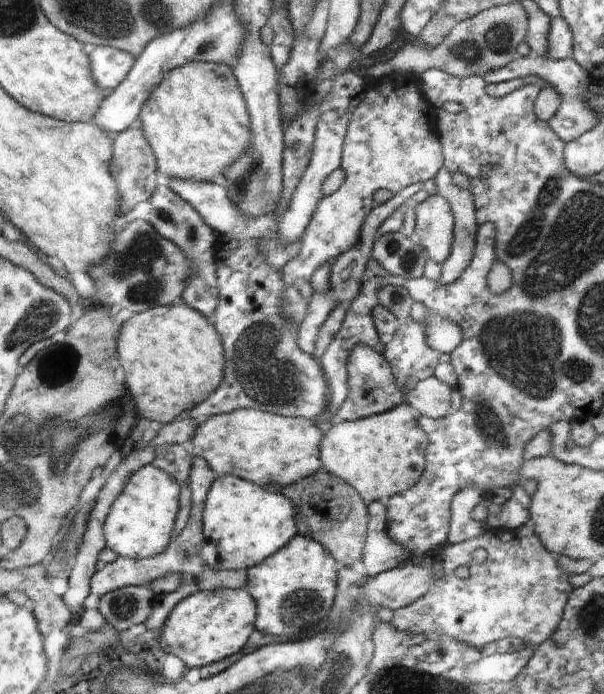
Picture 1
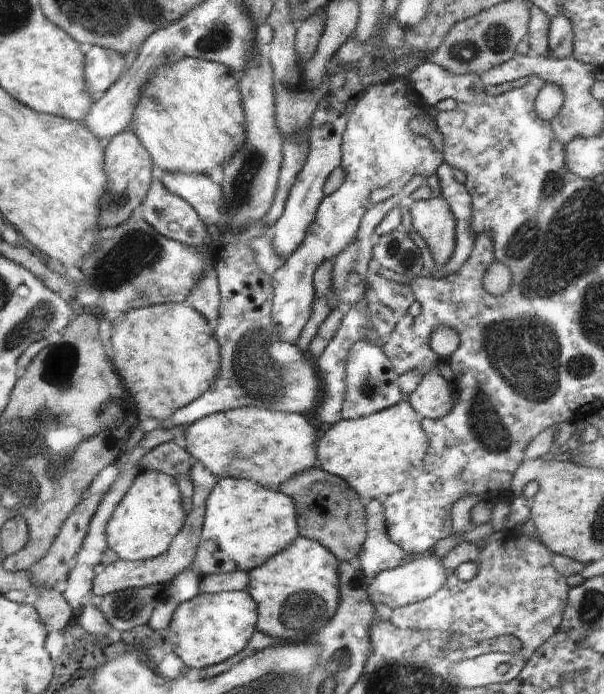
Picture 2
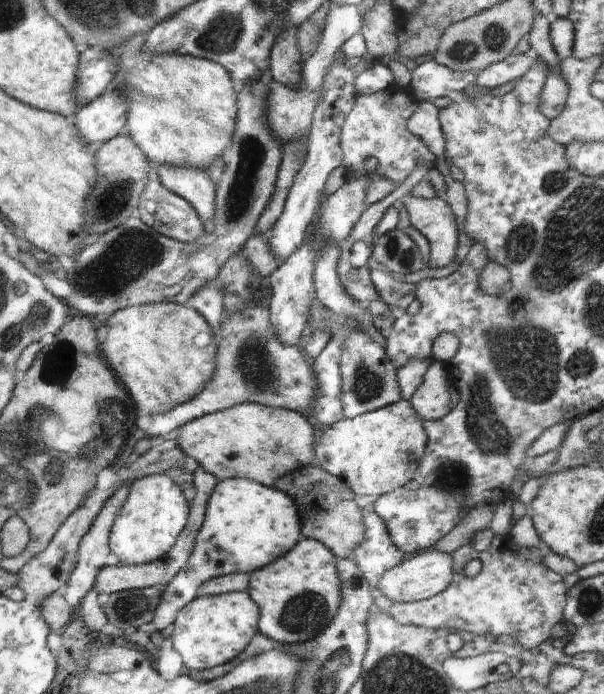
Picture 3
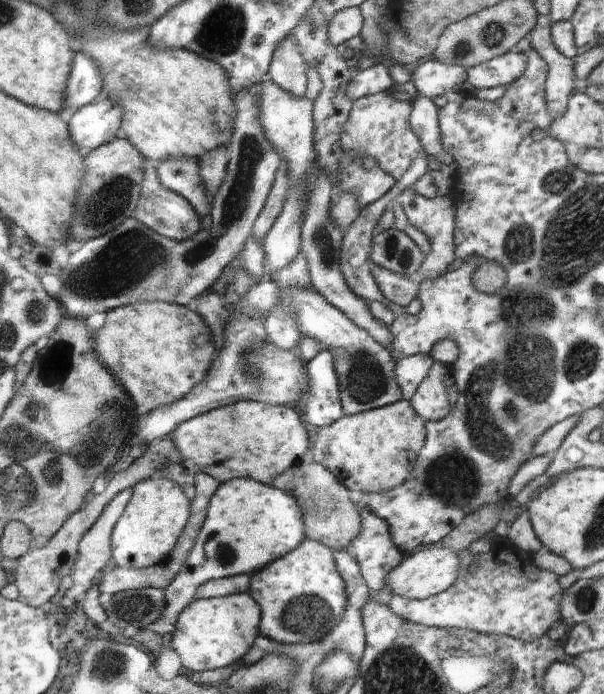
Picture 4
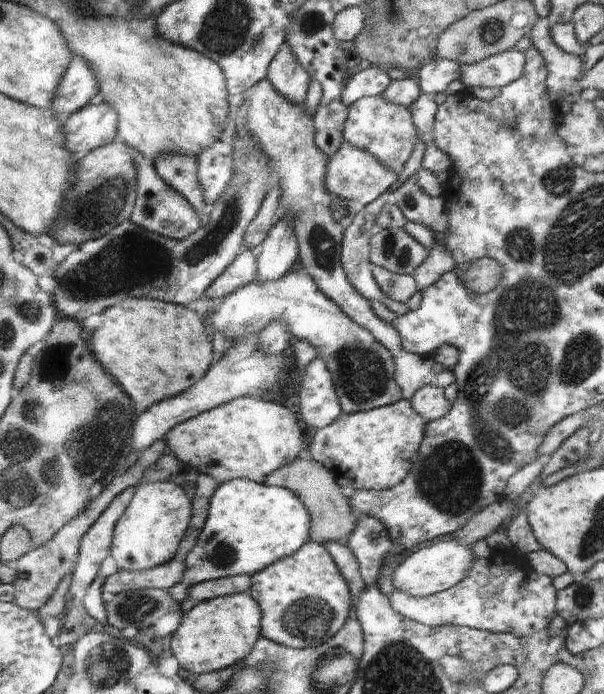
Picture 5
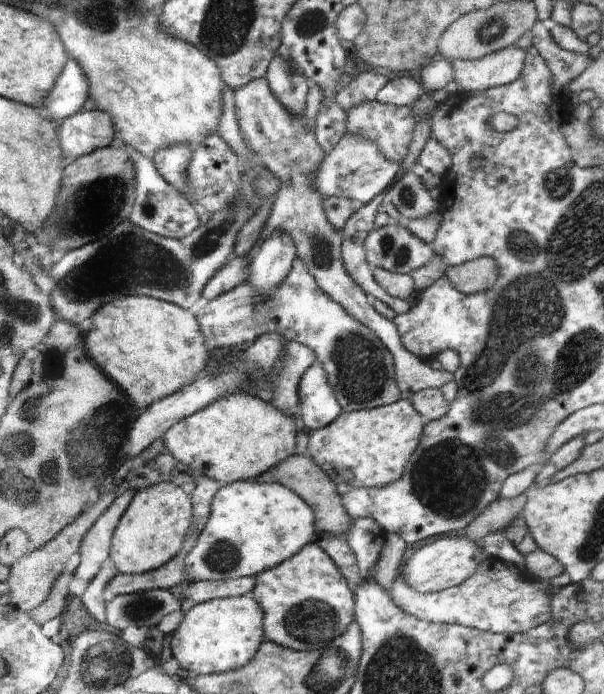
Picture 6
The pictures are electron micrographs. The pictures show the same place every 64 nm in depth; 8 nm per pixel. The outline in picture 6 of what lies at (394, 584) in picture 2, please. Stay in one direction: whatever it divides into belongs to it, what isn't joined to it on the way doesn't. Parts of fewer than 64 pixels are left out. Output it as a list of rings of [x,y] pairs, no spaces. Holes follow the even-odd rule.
[[[444,536],[416,551],[410,551],[400,568],[398,578],[402,577],[409,587],[421,593],[435,593],[455,587],[470,578],[478,563],[486,558],[481,552],[480,544],[470,541],[465,536]]]

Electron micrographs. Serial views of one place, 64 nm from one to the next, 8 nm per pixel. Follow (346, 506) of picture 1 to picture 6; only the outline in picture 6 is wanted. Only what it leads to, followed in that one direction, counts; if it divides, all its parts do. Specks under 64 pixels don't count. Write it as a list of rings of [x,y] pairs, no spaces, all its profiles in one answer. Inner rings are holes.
[[[297,454],[290,455],[274,468],[256,477],[254,481],[281,484],[303,498],[315,516],[316,538],[322,535],[342,536],[344,534],[342,530],[347,529],[353,522],[343,507],[341,496],[336,490],[336,483],[332,482],[332,479],[310,457]]]

